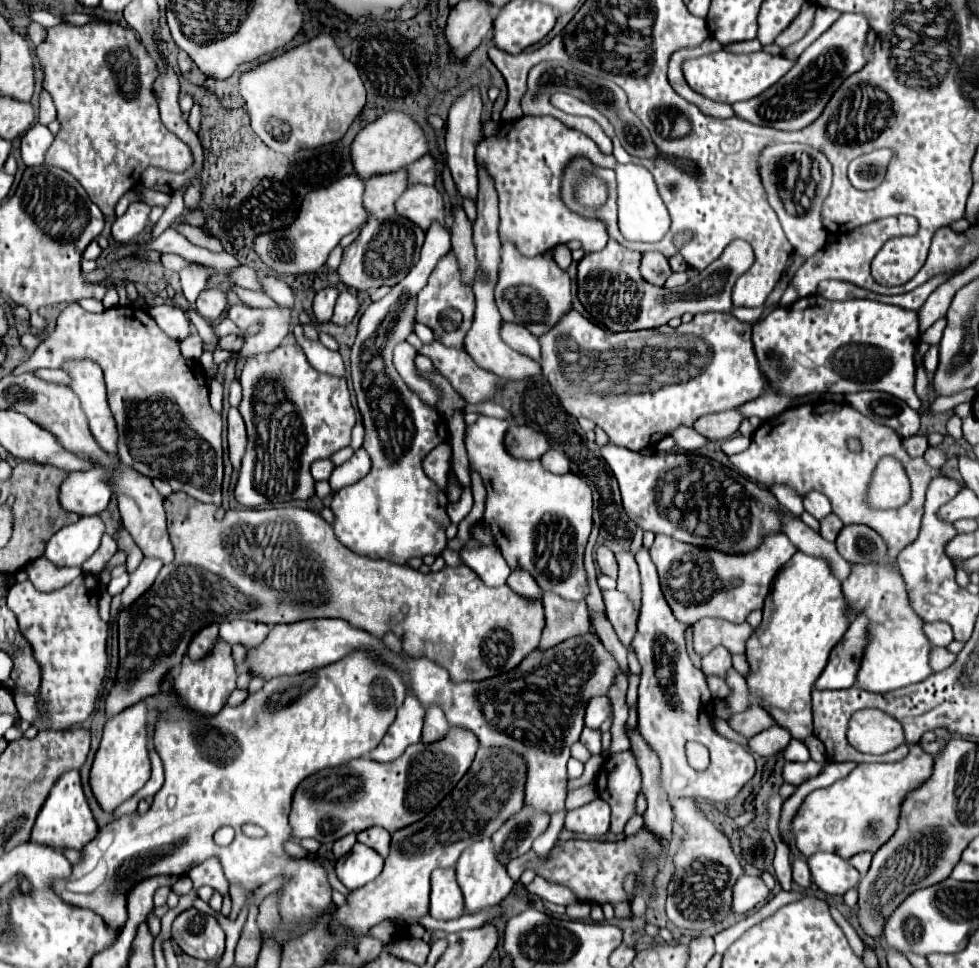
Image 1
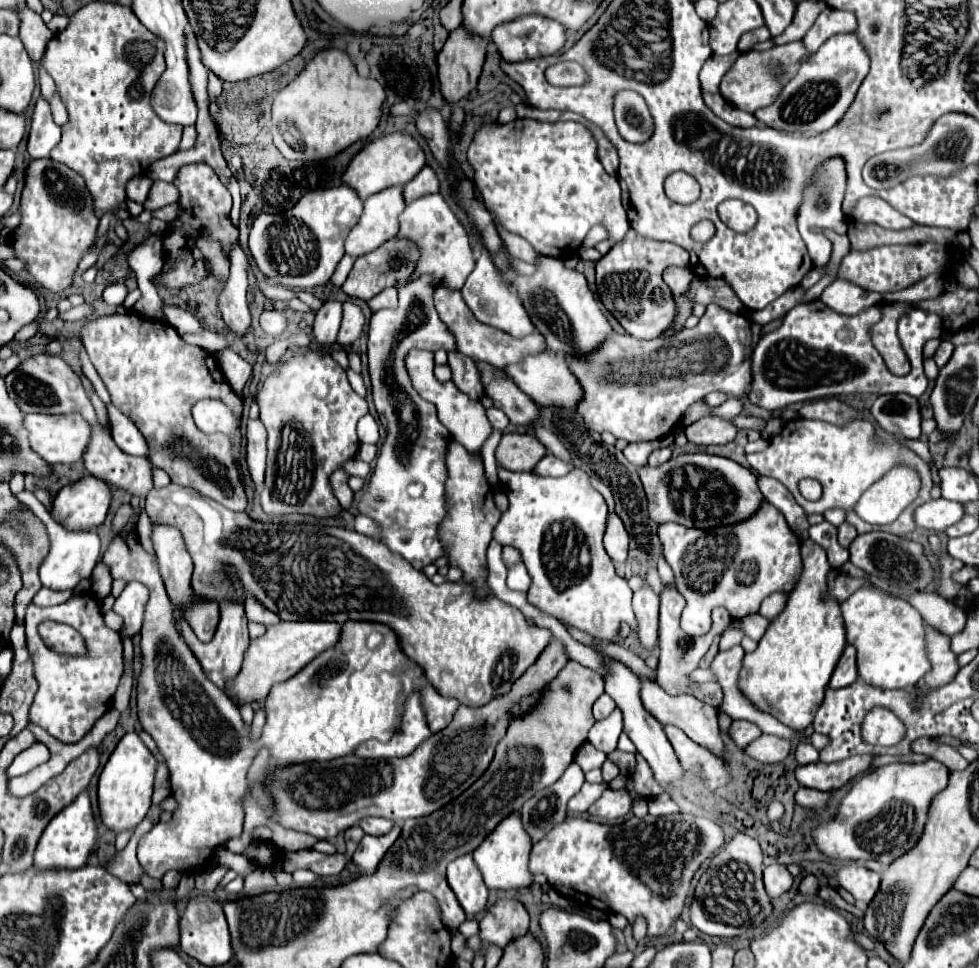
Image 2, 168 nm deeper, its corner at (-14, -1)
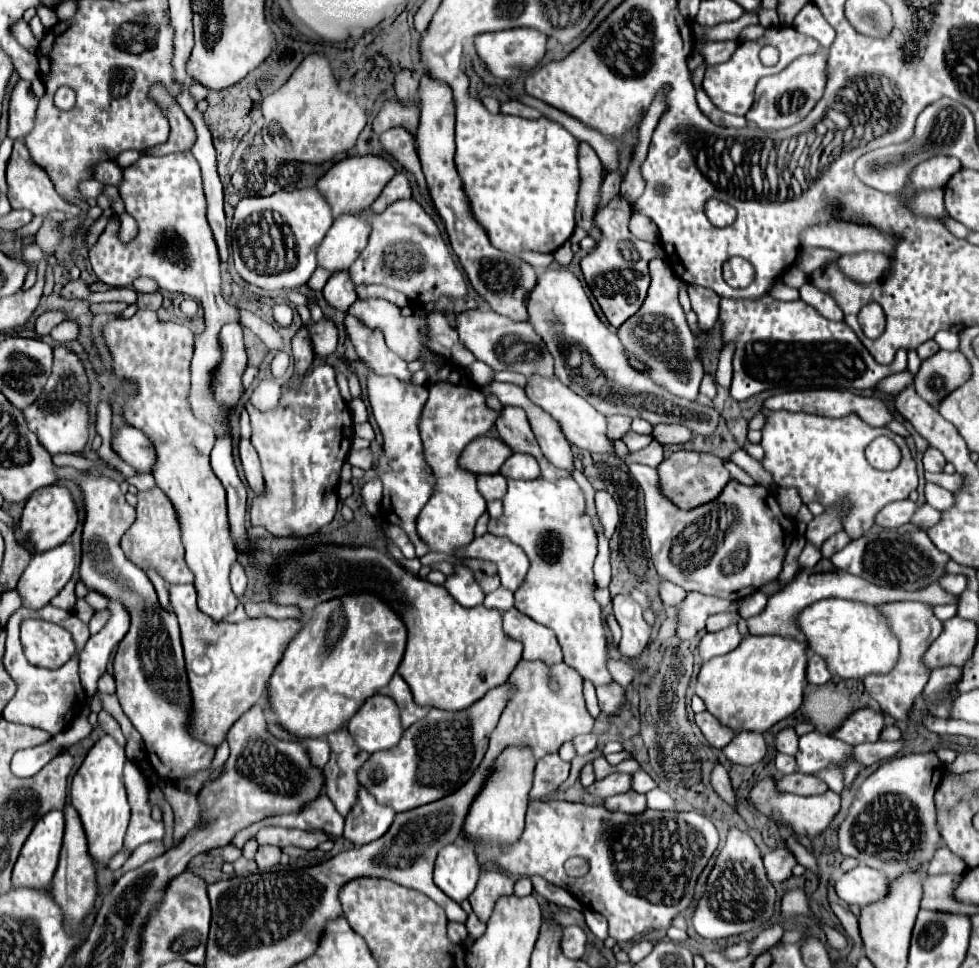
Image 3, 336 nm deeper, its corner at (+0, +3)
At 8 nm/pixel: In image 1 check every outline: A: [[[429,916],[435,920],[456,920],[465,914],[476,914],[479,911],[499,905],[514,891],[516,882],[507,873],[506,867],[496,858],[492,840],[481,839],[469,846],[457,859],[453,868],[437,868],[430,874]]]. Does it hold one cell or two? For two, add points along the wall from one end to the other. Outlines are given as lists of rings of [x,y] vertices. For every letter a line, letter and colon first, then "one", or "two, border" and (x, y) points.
A: two, border (455, 867), (455, 880), (463, 899), (464, 912)

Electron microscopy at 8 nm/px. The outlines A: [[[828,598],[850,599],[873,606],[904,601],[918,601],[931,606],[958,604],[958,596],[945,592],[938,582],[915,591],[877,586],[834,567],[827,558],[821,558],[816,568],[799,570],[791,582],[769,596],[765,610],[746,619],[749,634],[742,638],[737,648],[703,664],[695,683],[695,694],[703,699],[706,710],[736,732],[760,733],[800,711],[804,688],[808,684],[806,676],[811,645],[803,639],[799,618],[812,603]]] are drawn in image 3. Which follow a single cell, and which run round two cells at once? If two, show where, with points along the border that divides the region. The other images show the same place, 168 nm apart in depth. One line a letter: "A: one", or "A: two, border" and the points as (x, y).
A: two, border (749, 634), (792, 635), (802, 639)

